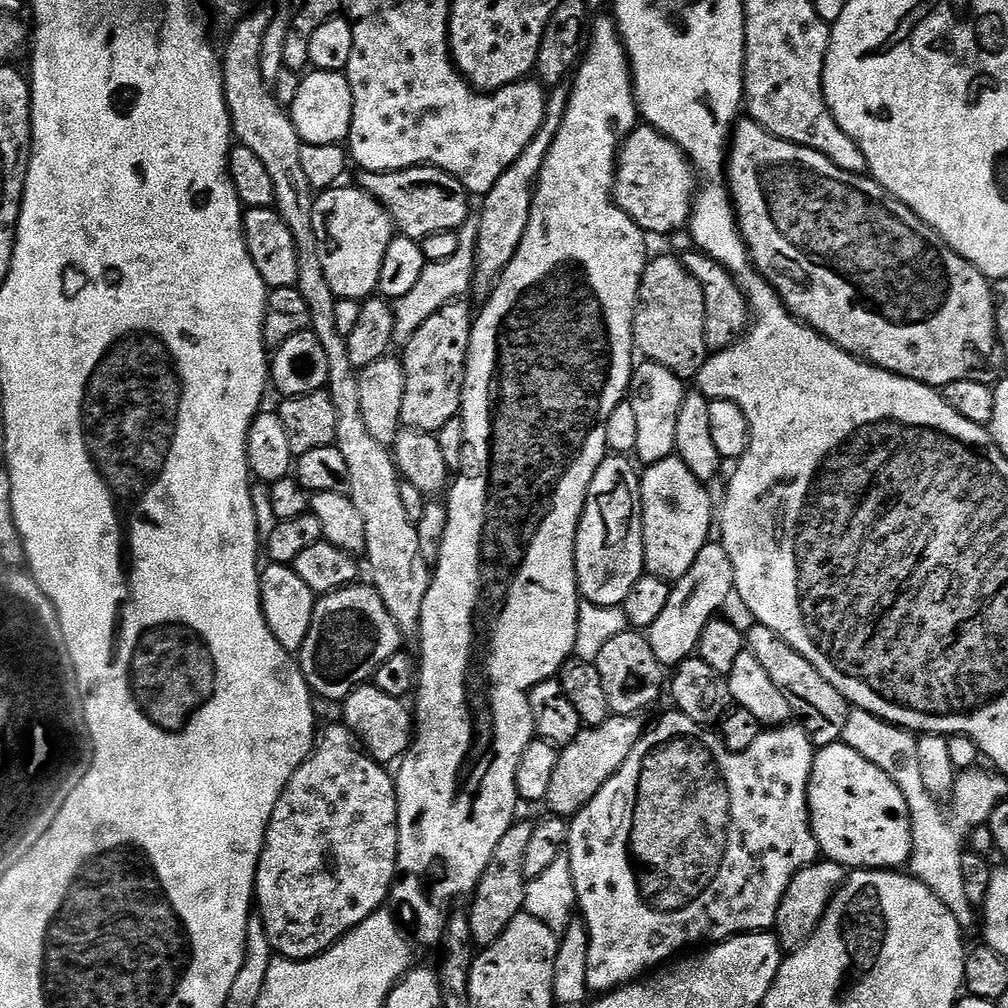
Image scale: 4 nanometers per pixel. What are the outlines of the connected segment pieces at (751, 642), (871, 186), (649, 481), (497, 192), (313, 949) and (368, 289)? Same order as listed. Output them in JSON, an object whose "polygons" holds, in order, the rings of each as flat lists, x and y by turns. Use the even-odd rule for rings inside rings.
{"polygons":[[[753,623,752,629,746,632,746,648,751,652,755,660,766,670,770,676,770,682,777,693,784,695,786,703,792,707,793,717,798,718,799,723,804,725,808,731,810,742,817,749,825,748,831,744,838,744,843,741,844,731,846,730,846,718,850,711,848,699,826,678,815,666,798,650,794,650,774,630,770,630,764,624]],[[751,118,737,119,726,149,726,187,731,195,740,228,740,237,748,248,748,255,756,269,768,285,780,296,780,301,789,312,803,324,830,343,838,345,857,360,863,360,876,368,893,372,896,376,905,376,907,380,916,380,942,390,950,382,973,380,983,384,995,385,1001,375,1001,357,998,355,996,338,996,305,992,302,992,284,970,262,966,262,944,242,932,227,922,218,915,216,902,202,898,202,884,187,867,175,858,172,838,170,830,158,798,146,770,134,761,124]],[[668,455,643,469,640,476,638,515,640,528,644,532,644,566,647,575,675,582,684,577,690,566,694,566,698,550,710,543,711,536,708,535,711,532,713,535,714,532,714,508,712,512,712,496,704,489,707,488,705,481,694,478,694,474,690,474,690,466,686,466,686,462,682,462,679,456]],[[555,85,545,99,544,122,537,134,522,150,522,154,498,178,491,190,481,199,481,210,478,210,479,228,476,238,475,270,473,272,472,287,470,289,478,302,488,299,496,280,517,252,521,244,522,234,525,233,529,221,529,210,532,207,532,191,534,183,539,179,542,162,557,136,558,128,565,116,566,106,569,102,571,89,567,85]],[[343,722,328,724,319,729,314,751,308,761,290,778,284,788,282,798,278,798,278,806,274,806,274,814,268,823,264,835,264,849,260,851,260,861,256,867,256,882,254,885,254,904,258,909,258,918,264,924,266,938,270,942,273,953,290,960,308,960,324,952,331,944,335,944,351,928,357,928,363,920,385,907,390,896,390,889,396,878,396,850,398,830,396,829,396,786,387,767,381,766,364,751,356,736]],[[359,186,325,188,313,199,312,221,318,246,318,262,322,264,322,274,330,284,330,290,342,300,368,299,378,289,378,274,382,272,382,258,386,256,386,246,390,246,394,235,394,225,385,210,369,192]]]}

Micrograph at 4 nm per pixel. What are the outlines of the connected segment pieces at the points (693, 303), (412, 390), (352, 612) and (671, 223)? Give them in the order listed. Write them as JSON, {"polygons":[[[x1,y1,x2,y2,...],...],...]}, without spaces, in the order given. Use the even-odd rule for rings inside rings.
{"polygons":[[[660,256,649,259,640,279,640,298,636,301,636,313,632,315,632,342,637,353,640,352,645,361,657,364,670,370,678,379,685,382,695,381,702,370,710,349,704,341,706,326,706,304,702,288,696,279,689,274,679,259,672,256]],[[464,302,442,306,403,345,405,386,402,394,400,422,414,432,439,433,446,422,457,419,460,394,464,389,464,363,468,360,468,343,474,312]],[[367,583,350,584,317,599,306,642,298,653,300,673,317,697,340,702,360,685,369,683,378,666,390,654,401,651,400,643,400,627,390,618,382,598]],[[646,123,633,128,630,135,624,137,616,162,616,177,612,182,612,199,646,234,657,232,658,235,664,236,667,232,678,231,679,228,681,231,692,214,692,202,697,187,698,177,692,167,692,161,673,140,667,140,662,133]]]}

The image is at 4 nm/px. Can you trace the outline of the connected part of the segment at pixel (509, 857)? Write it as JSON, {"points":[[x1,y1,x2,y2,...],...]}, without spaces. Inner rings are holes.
{"points":[[516,820,502,834,502,842,494,846,494,854,478,882,476,891,470,897,472,909,466,912,468,925,472,931,472,939,477,945,487,946,496,941,510,926,515,916,524,912,524,886,525,879,522,874,522,858,526,858,526,845,530,843,532,833,532,820]]}

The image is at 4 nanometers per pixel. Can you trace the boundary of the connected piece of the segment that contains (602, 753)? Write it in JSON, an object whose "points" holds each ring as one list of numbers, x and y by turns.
{"points":[[609,715,606,722,595,726,581,727,578,738,565,748,559,749,558,764,554,766,553,777,550,778,547,807,557,816,571,818,588,803,603,784,620,769,622,762,630,758,630,750,640,741,646,731,640,716]]}

